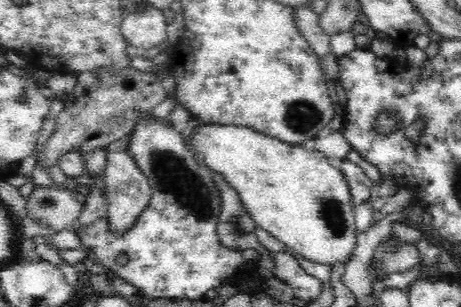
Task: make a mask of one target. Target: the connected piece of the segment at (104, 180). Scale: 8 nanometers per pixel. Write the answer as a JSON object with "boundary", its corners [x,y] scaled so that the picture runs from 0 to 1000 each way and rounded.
{"boundary":[[[236,489],[232,537],[219,570],[217,599],[232,651],[232,723],[241,749],[249,749],[252,759],[271,759],[271,749],[297,720],[328,655],[332,612],[323,580],[306,560],[280,489]]]}

